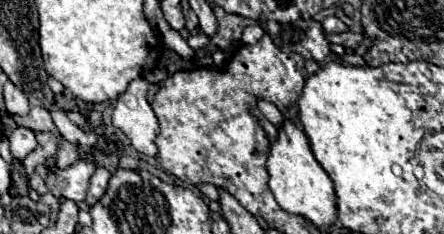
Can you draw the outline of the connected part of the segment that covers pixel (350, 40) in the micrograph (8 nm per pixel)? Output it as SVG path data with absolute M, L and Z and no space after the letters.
M354 31L338 33L338 35L328 35L330 43L338 43L338 45L344 45L344 47L352 47L352 49L356 49L362 39L364 39L364 33L354 33Z

